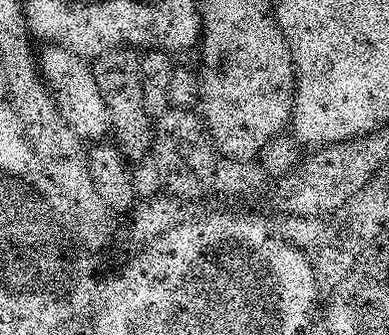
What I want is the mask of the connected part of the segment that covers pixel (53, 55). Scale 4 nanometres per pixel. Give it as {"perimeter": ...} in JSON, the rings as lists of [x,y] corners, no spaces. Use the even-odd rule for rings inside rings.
{"perimeter":[[[48,43],[38,52],[37,66],[43,76],[43,83],[51,91],[58,112],[69,125],[69,129],[84,141],[104,140],[111,129],[109,109],[105,109],[105,101],[97,85],[95,68],[88,60],[77,57],[77,53],[69,53],[69,49]]]}

